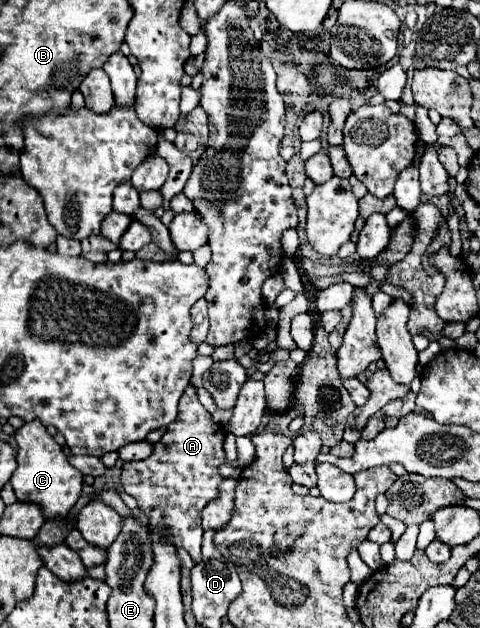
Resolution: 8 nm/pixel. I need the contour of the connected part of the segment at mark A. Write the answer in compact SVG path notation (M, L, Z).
M189 385L179 401L177 421L153 445L153 453L143 461L125 461L121 471L121 485L137 499L139 509L149 519L149 529L165 533L171 545L187 549L195 561L201 557L201 511L219 495L223 481L219 475L219 467L227 461L223 441L225 427L211 419L211 413L197 399L197 389Z

